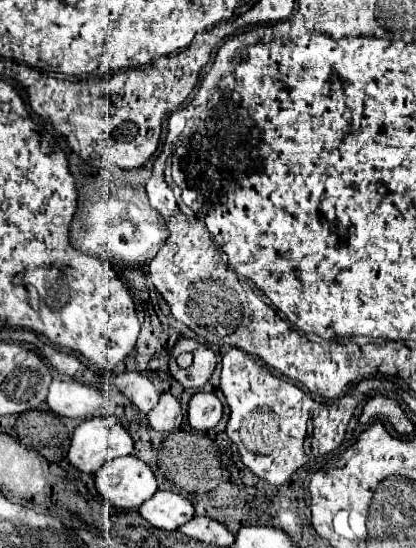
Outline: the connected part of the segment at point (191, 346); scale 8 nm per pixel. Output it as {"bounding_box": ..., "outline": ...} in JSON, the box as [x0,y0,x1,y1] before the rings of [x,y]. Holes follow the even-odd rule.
{"bounding_box":[169,337,217,389],"outline":[[[181,337],[181,339],[175,343],[175,347],[173,347],[173,351],[171,351],[171,359],[169,359],[171,375],[173,375],[183,387],[189,387],[189,389],[201,389],[201,387],[209,381],[215,365],[217,365],[217,355],[215,355],[207,345],[195,341],[195,339],[185,339],[185,337]],[[185,351],[191,351],[191,353],[195,355],[195,359],[193,359],[193,365],[191,365],[191,367],[181,369],[181,367],[177,365],[177,357],[179,357],[181,353],[185,353]]]}

